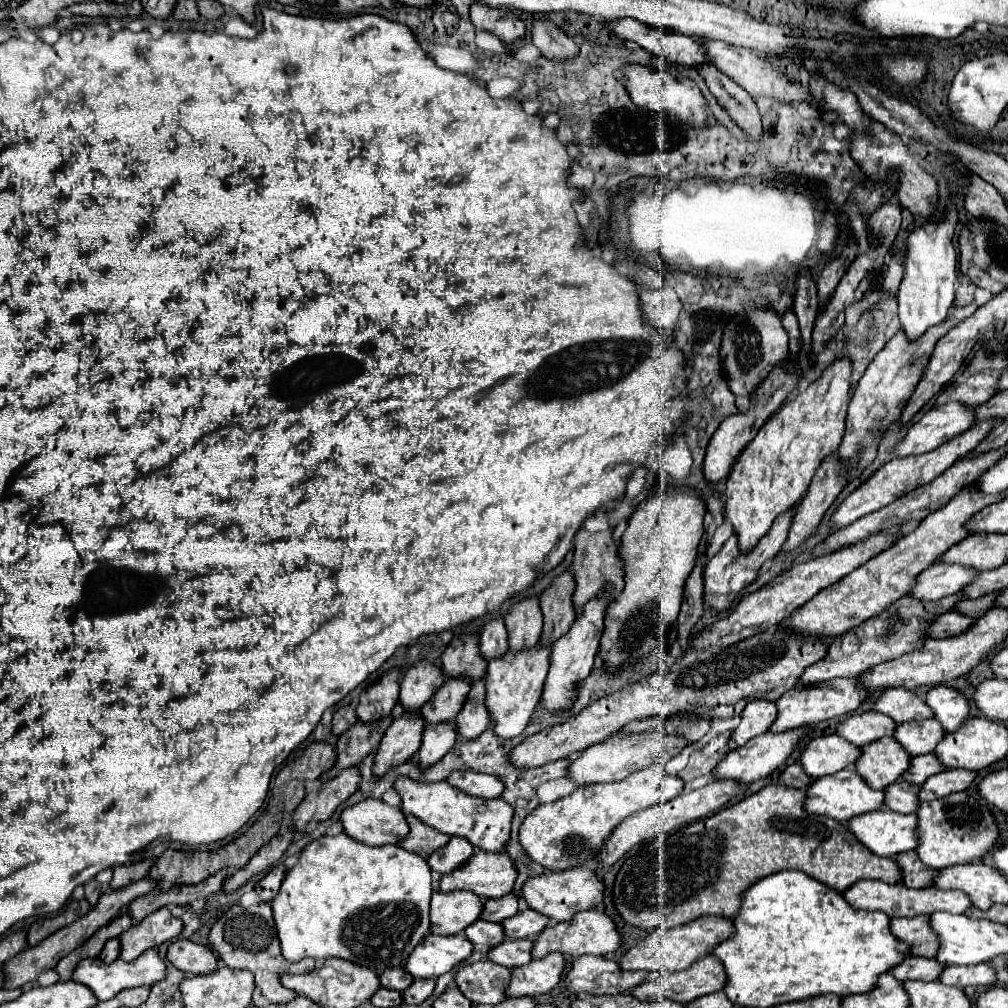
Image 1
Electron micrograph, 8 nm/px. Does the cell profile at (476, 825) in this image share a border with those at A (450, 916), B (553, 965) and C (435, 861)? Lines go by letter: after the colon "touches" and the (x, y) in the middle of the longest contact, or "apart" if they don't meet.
A: apart
B: apart
C: touches (466, 839)

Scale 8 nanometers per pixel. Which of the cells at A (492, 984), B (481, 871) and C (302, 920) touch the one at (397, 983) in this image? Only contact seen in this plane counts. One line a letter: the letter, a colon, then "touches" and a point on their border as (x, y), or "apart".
A: apart
B: apart
C: touches (391, 967)

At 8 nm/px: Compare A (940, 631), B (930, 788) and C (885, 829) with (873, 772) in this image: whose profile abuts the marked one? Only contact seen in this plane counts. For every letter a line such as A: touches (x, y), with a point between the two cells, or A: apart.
A: apart
B: apart
C: apart

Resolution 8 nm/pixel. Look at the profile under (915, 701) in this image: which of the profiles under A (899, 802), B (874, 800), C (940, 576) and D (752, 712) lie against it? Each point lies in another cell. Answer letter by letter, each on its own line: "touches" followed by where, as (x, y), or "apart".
A: apart
B: apart
C: apart
D: apart

